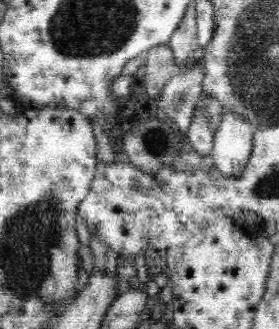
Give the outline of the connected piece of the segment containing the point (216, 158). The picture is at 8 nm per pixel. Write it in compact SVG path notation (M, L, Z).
M224 109L214 133L211 157L223 175L239 176L253 152L255 127L241 115Z

